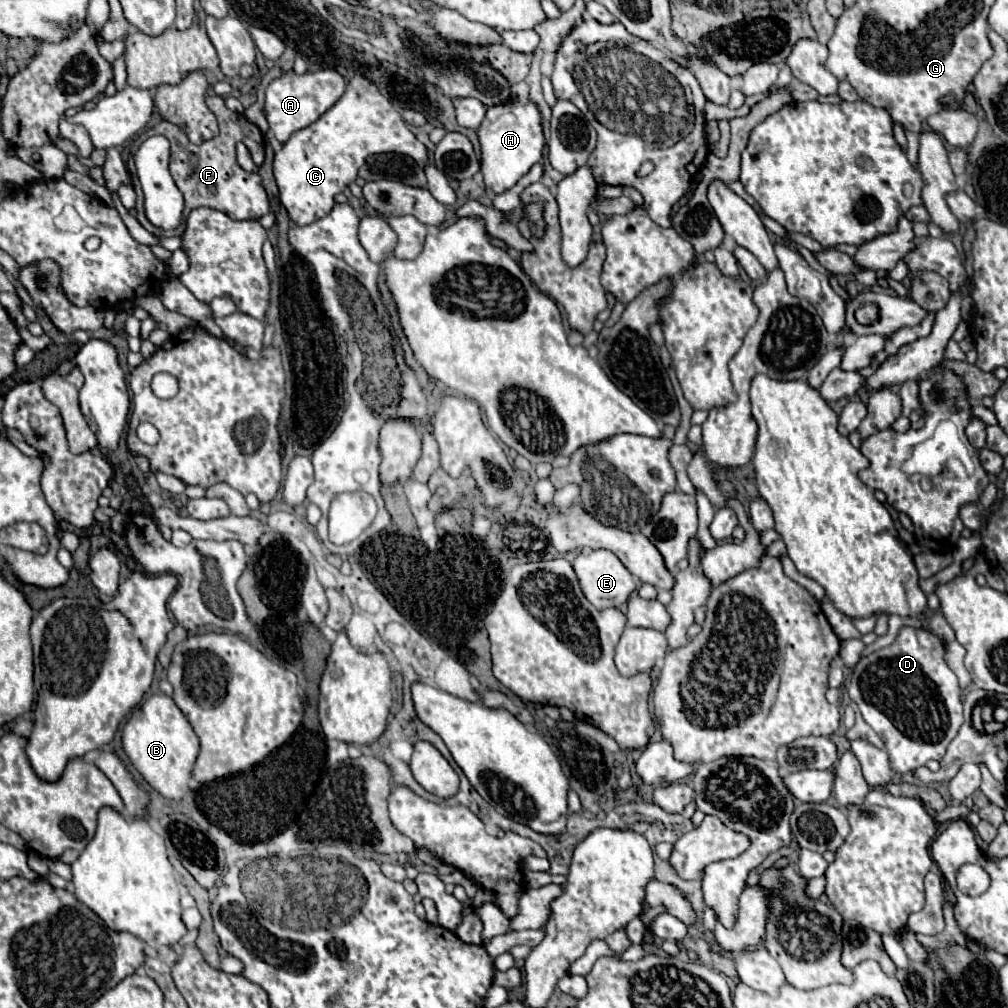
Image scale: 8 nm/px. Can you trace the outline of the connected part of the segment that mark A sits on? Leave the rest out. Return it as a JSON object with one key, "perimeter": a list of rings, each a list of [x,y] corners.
{"perimeter":[[[317,70],[313,74],[295,74],[285,72],[281,78],[273,80],[265,90],[265,118],[269,122],[271,134],[277,138],[279,144],[285,144],[289,136],[301,128],[307,128],[321,114],[325,114],[345,92],[345,80],[337,70]]]}

